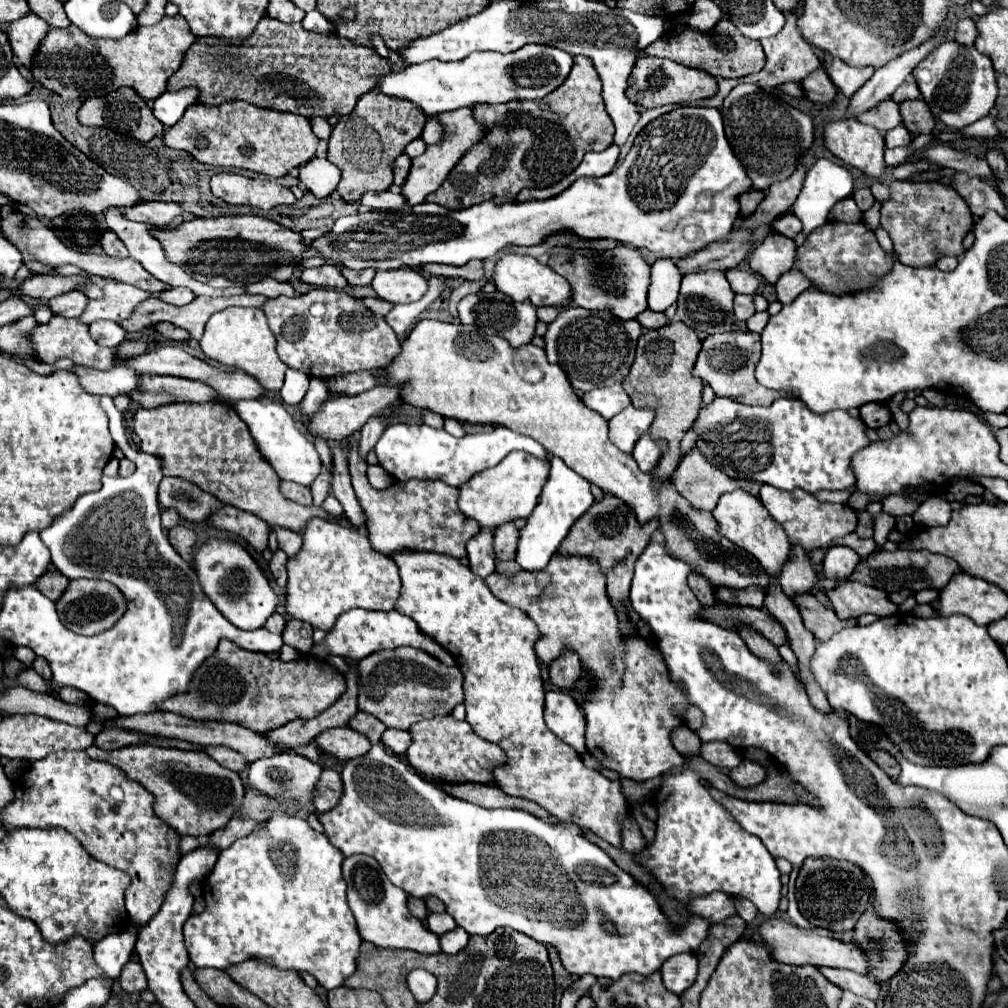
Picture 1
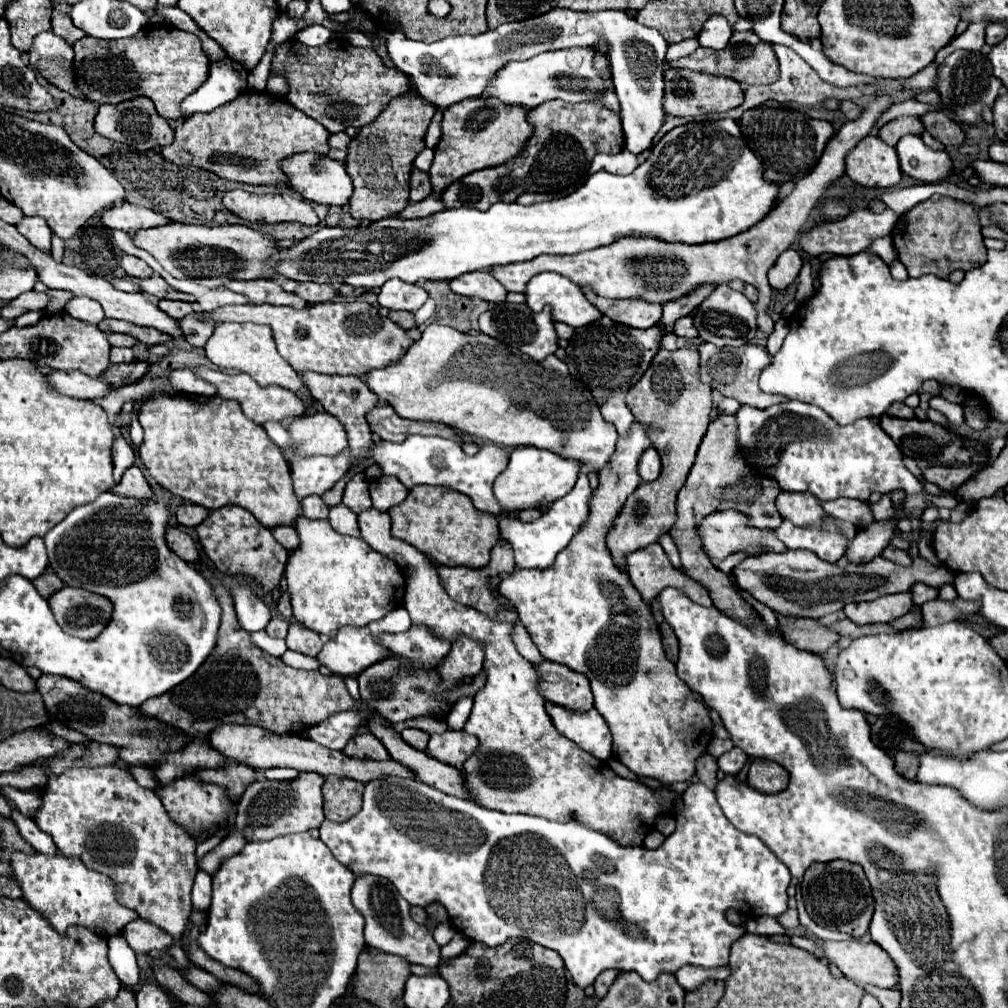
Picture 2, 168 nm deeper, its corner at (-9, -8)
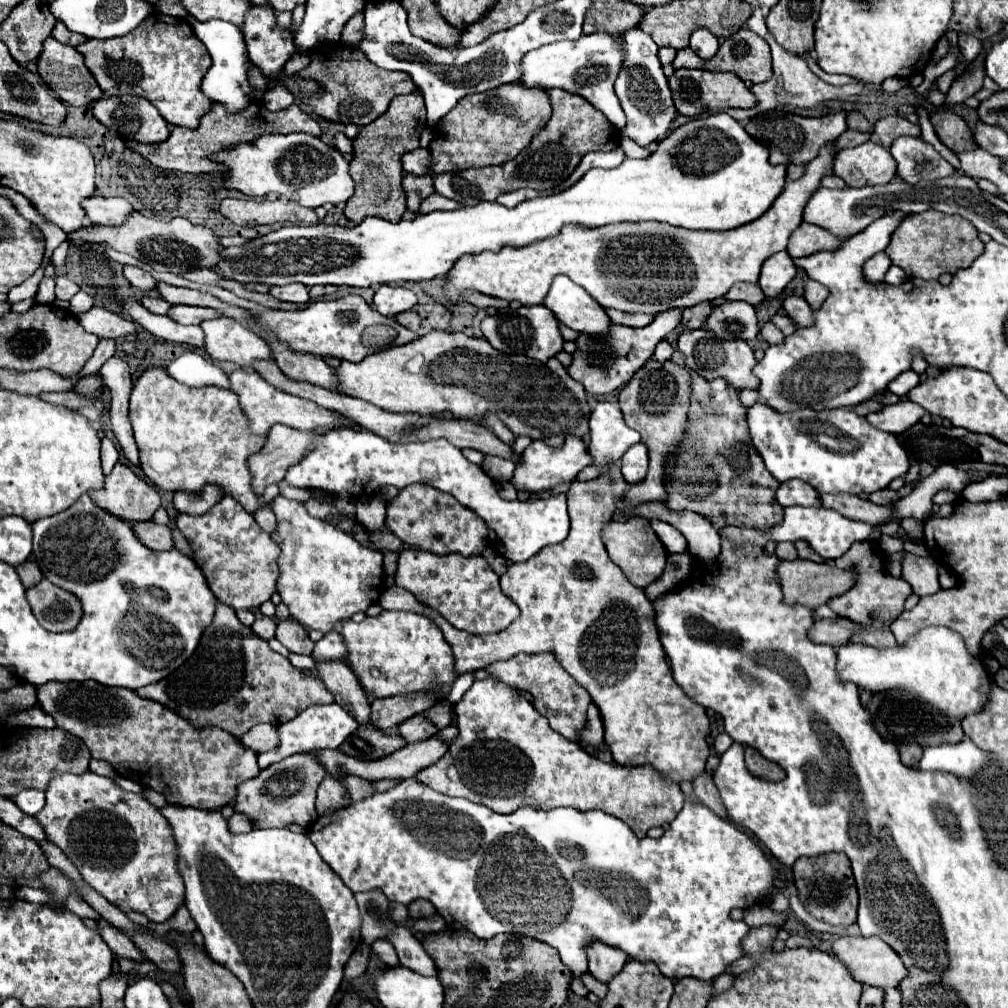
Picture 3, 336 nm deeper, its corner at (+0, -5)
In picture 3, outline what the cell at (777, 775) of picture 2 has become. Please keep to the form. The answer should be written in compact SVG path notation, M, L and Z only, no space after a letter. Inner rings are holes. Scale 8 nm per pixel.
M750 746L746 748L746 768L748 768L754 776L766 778L766 780L772 780L772 782L778 782L778 780L784 780L784 778L786 778L786 772L784 772L778 764L766 760L760 752L756 752L756 750L750 748Z

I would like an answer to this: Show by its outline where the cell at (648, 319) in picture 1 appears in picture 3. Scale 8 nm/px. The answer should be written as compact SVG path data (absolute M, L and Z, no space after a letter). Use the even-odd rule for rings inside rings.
M700 302L692 308L686 308L682 314L682 324L686 328L702 328L702 324L708 320L708 316L712 314L714 304L712 302Z

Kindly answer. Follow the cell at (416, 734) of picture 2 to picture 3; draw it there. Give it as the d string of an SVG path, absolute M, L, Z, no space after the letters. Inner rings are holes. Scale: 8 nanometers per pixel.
M416 714L412 718L408 718L406 722L402 722L398 726L400 734L408 740L408 742L420 742L420 740L426 740L430 738L432 734L438 732L438 728L424 716L424 714Z

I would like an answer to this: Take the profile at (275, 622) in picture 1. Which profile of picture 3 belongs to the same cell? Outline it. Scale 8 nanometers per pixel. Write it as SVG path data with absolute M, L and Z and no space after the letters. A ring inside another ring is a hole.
M264 616L264 618L260 618L260 620L256 620L256 622L252 624L252 630L254 630L260 638L270 640L270 638L274 638L274 632L276 632L276 620Z

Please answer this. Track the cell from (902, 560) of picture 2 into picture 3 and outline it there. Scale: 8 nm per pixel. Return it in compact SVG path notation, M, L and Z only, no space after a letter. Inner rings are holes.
M906 554L902 562L902 578L912 586L914 594L918 596L928 596L940 590L938 564L932 558Z

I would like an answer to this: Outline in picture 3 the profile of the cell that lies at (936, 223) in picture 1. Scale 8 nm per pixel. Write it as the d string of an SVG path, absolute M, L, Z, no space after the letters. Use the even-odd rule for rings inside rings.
M938 210L906 216L886 246L886 254L892 264L900 266L910 278L922 280L936 280L944 272L956 274L962 268L970 268L982 252L984 242L978 238L978 230L968 220Z

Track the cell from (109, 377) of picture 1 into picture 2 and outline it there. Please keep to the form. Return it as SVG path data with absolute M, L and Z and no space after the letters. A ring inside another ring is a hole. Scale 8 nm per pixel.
M51 371L47 377L59 393L77 399L99 399L117 389L103 379L93 379L81 371Z

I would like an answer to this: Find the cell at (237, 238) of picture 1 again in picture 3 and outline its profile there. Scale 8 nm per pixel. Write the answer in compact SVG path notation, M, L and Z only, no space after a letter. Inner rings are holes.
M132 212L120 226L78 228L76 232L68 234L68 238L74 246L80 246L84 242L108 244L118 252L126 252L146 262L156 272L172 272L172 274L174 272L182 274L192 268L212 268L216 264L216 250L222 250L222 246L218 244L218 236L204 226L196 226L186 218L174 218L170 222L162 222L156 218L148 218L140 212Z

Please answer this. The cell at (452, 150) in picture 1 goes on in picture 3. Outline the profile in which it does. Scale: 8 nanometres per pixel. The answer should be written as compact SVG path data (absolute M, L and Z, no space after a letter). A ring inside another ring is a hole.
M514 82L482 94L470 94L434 126L434 140L430 144L430 154L434 158L432 172L440 174L504 164L516 158L532 142L532 138L546 126L550 116L552 104L548 90L542 88L528 88Z

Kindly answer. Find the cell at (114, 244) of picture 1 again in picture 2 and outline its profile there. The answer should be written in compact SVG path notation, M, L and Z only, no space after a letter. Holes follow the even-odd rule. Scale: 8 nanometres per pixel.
M123 255L121 267L125 269L125 273L129 277L149 277L153 273L145 261L141 261L139 257L133 257L133 255Z

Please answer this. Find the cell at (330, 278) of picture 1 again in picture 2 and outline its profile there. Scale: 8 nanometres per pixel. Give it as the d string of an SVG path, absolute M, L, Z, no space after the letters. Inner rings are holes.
M307 281L307 283L301 283L295 293L299 297L303 297L307 303L325 303L325 301L335 301L339 297L339 293L333 289L331 283L325 283L325 285L319 285L319 283L313 283L313 281Z

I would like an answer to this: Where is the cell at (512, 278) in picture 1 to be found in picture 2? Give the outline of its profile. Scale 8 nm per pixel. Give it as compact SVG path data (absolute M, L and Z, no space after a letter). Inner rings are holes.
M557 273L535 275L525 287L525 303L535 313L545 305L551 305L553 321L561 321L571 327L581 327L601 317L601 313L585 299L579 285Z

